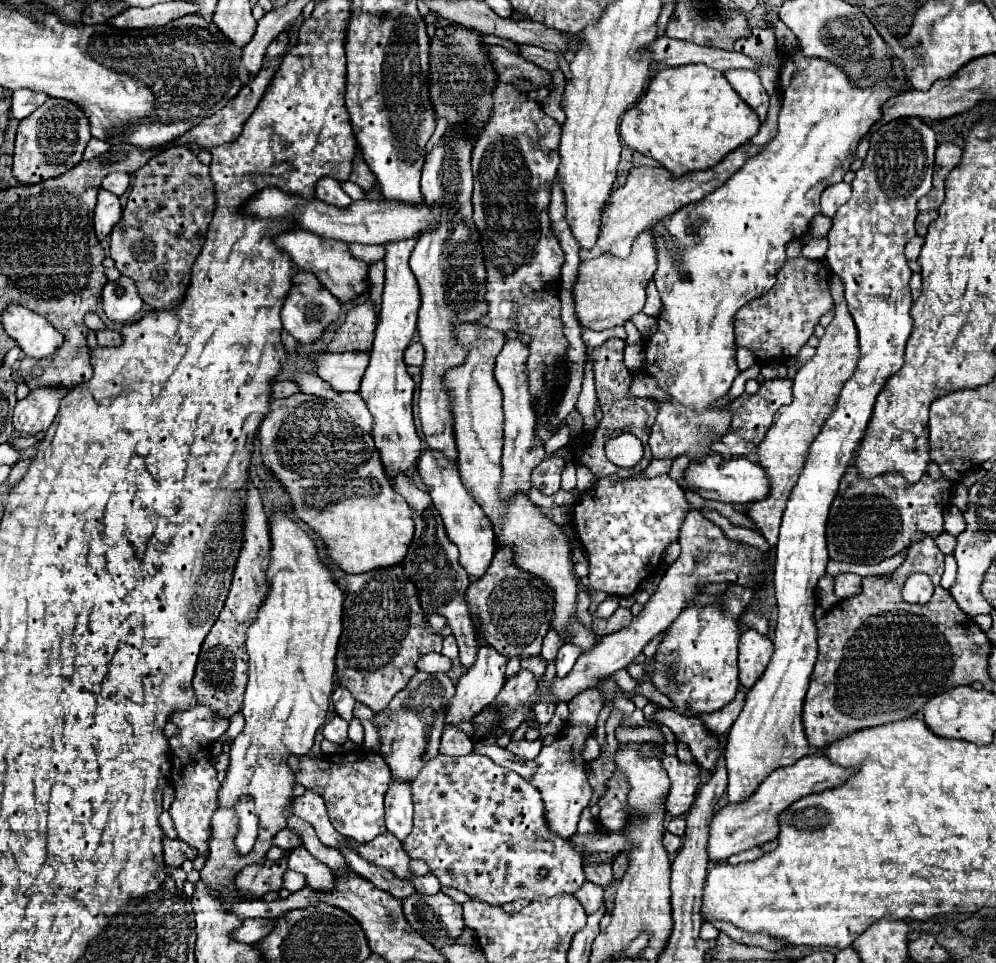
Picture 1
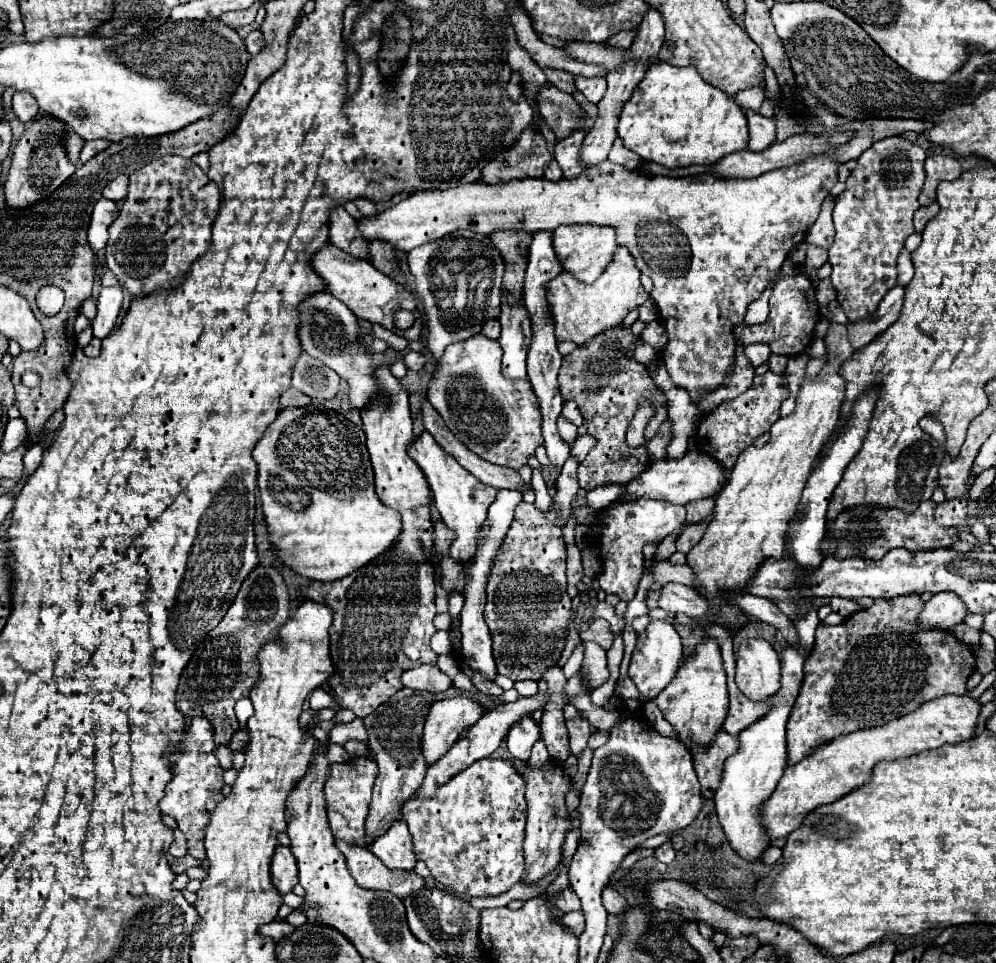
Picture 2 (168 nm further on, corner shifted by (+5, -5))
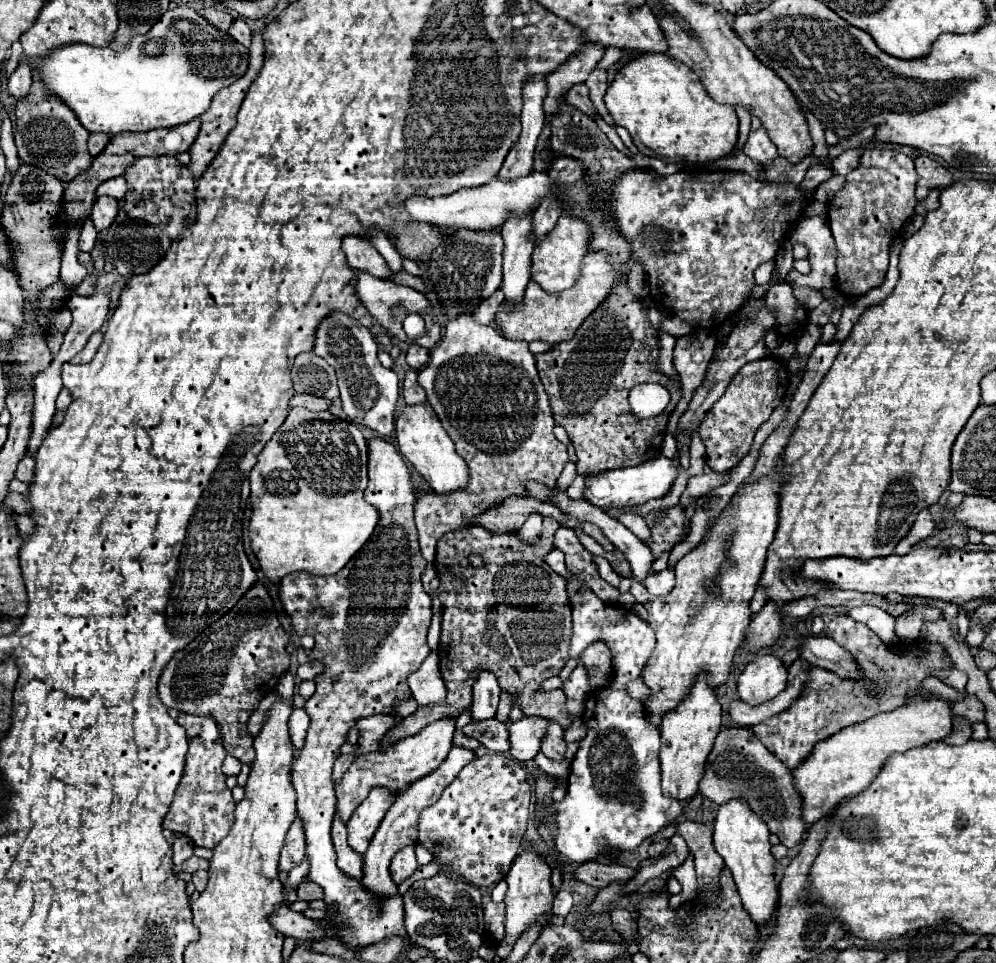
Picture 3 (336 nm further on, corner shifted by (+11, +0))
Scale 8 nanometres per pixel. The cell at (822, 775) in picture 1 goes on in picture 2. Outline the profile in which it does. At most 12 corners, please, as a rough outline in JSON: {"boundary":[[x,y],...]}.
{"boundary":[[968,695],[820,745],[764,803],[770,839],[866,785],[878,761],[974,737]]}

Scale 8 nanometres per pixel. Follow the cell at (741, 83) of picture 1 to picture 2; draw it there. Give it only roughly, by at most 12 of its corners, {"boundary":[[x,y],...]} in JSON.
{"boundary":[[746,111],[750,143],[760,153],[776,141],[776,123]]}

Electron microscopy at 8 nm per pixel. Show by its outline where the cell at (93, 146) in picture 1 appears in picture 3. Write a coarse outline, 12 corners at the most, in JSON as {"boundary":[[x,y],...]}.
{"boundary":[[90,134],[88,152],[92,156],[104,150],[110,136]]}

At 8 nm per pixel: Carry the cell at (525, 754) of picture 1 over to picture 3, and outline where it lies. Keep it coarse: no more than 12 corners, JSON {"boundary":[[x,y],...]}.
{"boundary":[[540,716],[506,720],[510,756],[528,762],[540,752]]}

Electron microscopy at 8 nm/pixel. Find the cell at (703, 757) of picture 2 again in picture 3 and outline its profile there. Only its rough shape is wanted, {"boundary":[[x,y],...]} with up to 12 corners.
{"boundary":[[722,728],[698,792],[744,792],[786,848],[802,840],[790,770],[750,728]]}

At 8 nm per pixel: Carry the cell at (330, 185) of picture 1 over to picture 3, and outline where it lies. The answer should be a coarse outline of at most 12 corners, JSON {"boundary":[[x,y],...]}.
{"boundary":[[356,234],[342,240],[342,250],[352,268],[390,276],[384,258],[370,240]]}

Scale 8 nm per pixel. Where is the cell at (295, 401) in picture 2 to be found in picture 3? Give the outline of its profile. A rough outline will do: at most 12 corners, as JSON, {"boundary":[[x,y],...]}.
{"boundary":[[294,394],[288,404],[308,410],[328,410],[330,400]]}

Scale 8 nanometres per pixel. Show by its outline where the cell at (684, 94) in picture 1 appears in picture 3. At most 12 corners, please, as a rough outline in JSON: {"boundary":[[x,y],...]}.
{"boundary":[[640,54],[604,102],[642,154],[712,162],[734,108],[686,64]]}

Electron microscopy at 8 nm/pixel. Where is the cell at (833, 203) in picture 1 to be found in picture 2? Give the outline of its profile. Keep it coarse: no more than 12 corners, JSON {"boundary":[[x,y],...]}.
{"boundary":[[826,197],[806,243],[830,249],[834,243],[834,197]]}

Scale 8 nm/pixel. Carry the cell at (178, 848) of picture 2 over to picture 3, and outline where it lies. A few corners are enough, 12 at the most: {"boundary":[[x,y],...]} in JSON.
{"boundary":[[176,834],[172,862],[182,864],[192,856],[194,844],[188,836]]}

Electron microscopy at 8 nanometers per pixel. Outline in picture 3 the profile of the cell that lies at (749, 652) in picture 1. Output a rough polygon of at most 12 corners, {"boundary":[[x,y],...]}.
{"boundary":[[756,656],[738,678],[738,696],[762,704],[786,686],[776,656]]}

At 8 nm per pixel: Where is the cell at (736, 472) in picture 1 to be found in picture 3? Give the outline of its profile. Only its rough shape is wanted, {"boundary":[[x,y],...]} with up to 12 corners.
{"boundary":[[656,456],[586,478],[598,508],[634,506],[670,492],[680,462]]}

